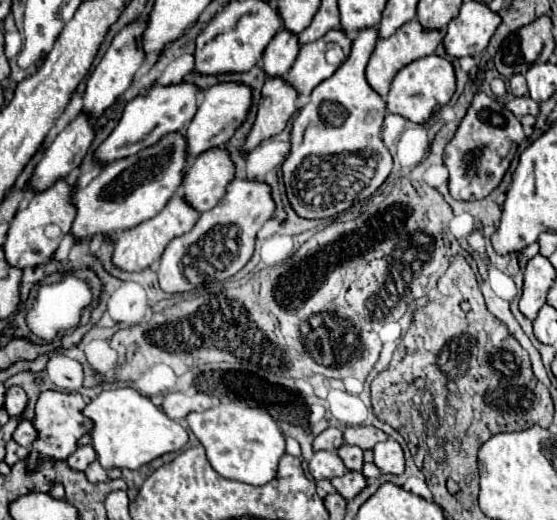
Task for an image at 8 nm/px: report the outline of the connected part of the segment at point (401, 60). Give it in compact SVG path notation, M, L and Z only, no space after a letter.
M412 20L412 22L404 24L402 28L398 28L390 38L378 40L378 42L376 42L376 48L374 48L372 56L370 56L370 62L368 62L368 66L366 66L366 80L368 80L368 84L372 86L372 90L378 92L382 98L386 98L386 94L388 94L388 90L390 90L390 82L392 82L392 78L396 76L396 72L398 72L400 68L404 68L406 64L422 58L422 56L434 54L436 46L442 42L442 38L444 38L442 32L438 32L438 30L428 32L428 30L424 30L416 20Z

